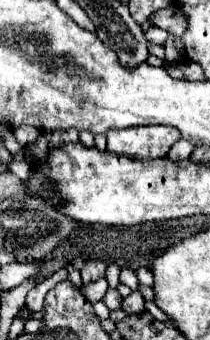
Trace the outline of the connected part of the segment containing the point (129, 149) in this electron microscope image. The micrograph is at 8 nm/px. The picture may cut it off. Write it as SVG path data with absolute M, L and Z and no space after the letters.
M144 126L144 128L112 128L108 132L108 150L140 158L140 160L154 160L164 158L174 142L182 138L180 130L172 126Z

